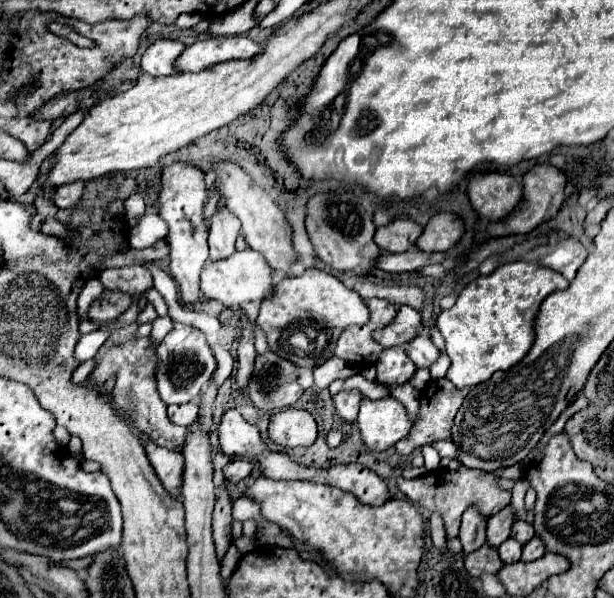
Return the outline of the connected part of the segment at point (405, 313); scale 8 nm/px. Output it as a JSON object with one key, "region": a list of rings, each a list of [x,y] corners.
{"region":[[[400,306],[398,314],[394,316],[394,322],[390,326],[384,326],[382,330],[374,332],[374,340],[382,348],[392,348],[398,344],[410,342],[418,332],[416,328],[420,326],[420,312],[416,312],[410,306]]]}

